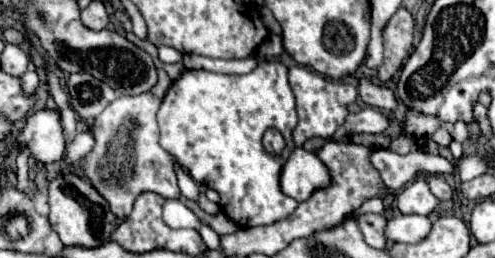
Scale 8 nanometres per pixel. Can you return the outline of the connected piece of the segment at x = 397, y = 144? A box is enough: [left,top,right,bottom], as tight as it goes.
[389,134,418,154]

